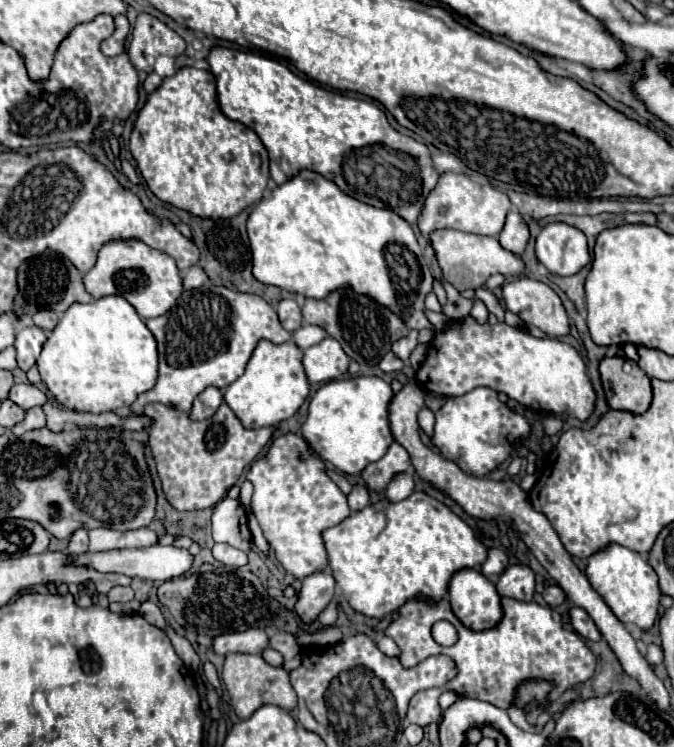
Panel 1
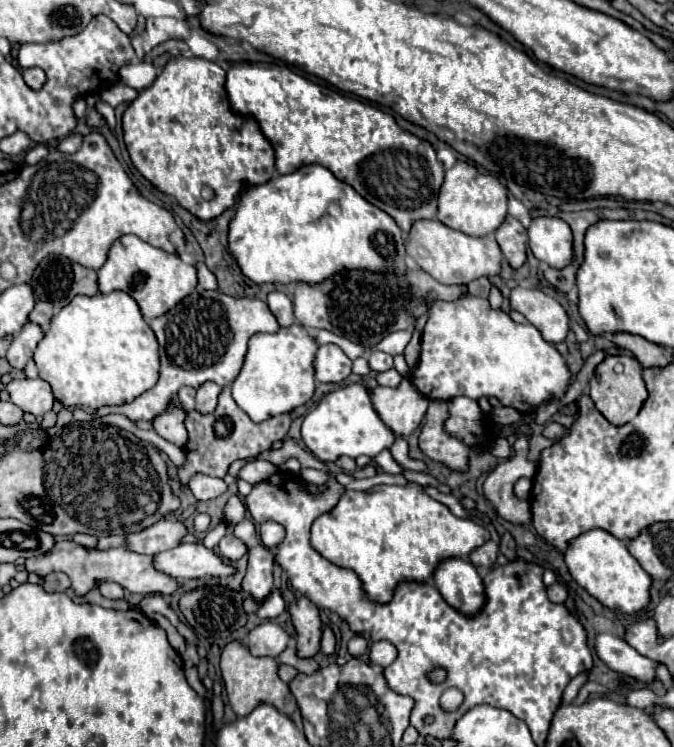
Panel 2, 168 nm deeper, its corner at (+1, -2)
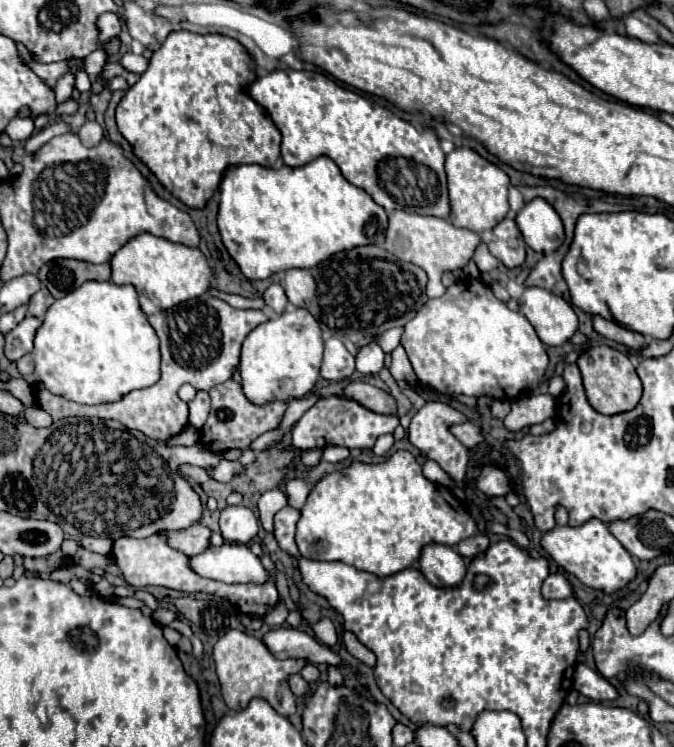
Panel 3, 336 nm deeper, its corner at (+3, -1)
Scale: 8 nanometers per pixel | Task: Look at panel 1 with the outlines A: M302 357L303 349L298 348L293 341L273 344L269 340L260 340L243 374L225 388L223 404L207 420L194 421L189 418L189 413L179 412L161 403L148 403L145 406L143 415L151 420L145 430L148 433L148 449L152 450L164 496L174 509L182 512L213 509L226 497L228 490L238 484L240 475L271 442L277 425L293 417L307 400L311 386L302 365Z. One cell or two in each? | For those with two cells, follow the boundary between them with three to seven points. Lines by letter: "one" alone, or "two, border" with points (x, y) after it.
A: two, border (223, 403), (227, 405), (246, 428), (269, 426), (275, 428)

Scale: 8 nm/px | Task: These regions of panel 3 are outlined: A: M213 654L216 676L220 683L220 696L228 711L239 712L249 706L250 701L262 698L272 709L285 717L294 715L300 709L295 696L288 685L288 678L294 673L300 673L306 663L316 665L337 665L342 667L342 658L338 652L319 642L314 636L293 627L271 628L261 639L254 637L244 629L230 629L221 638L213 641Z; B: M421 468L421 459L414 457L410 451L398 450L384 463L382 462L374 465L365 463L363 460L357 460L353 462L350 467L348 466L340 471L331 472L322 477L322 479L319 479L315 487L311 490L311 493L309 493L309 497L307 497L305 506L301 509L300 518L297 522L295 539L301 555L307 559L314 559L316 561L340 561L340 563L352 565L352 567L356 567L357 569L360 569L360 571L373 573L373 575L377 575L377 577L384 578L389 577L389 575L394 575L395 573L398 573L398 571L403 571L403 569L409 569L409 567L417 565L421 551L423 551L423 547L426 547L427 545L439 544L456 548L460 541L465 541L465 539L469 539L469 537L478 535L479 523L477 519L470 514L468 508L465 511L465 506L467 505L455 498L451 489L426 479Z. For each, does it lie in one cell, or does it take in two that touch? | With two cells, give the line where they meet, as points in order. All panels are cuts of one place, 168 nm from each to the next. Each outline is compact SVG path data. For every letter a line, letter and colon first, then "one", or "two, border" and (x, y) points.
A: two, border (261, 639), (263, 645), (276, 658), (294, 657), (302, 658), (308, 662)
B: one

